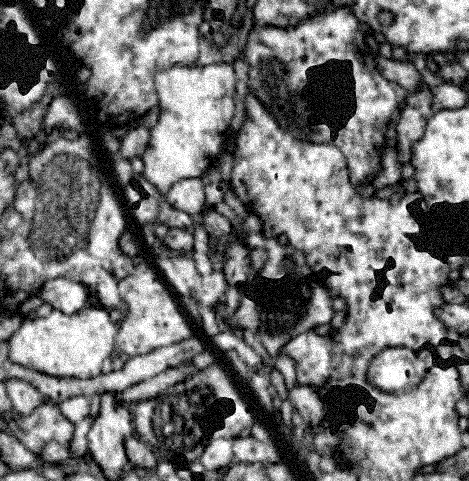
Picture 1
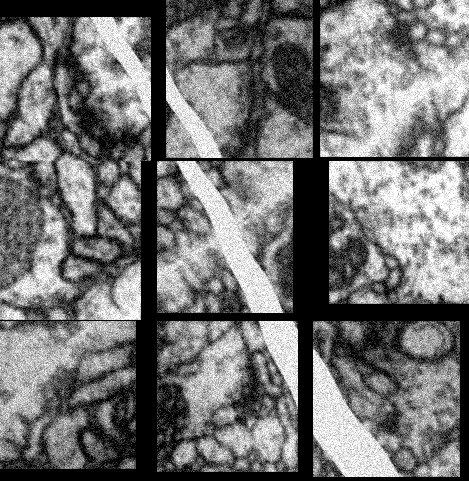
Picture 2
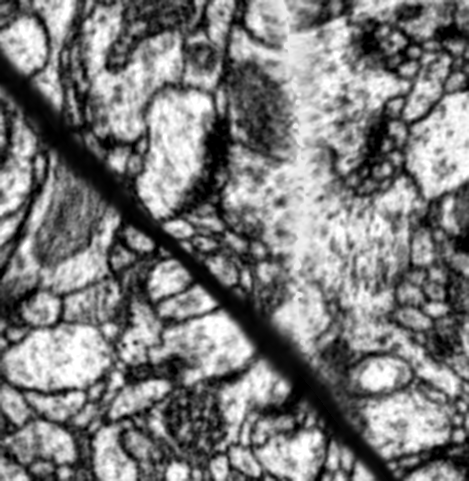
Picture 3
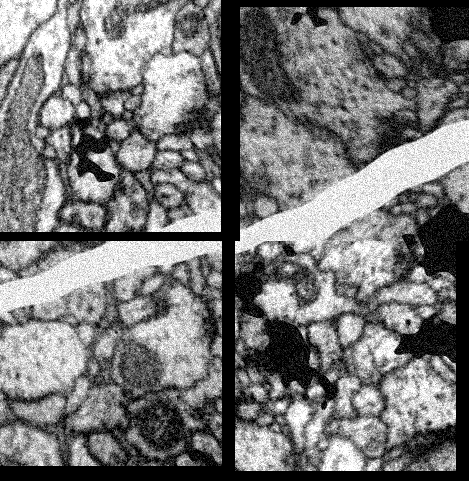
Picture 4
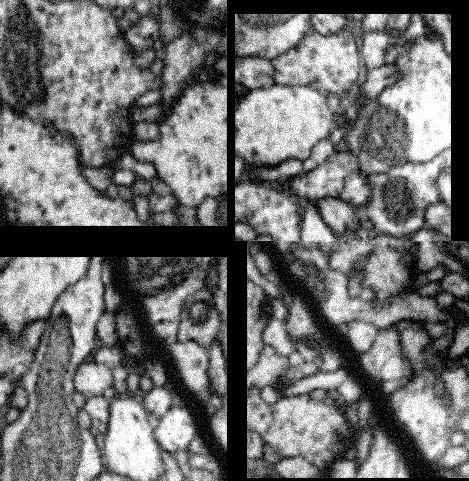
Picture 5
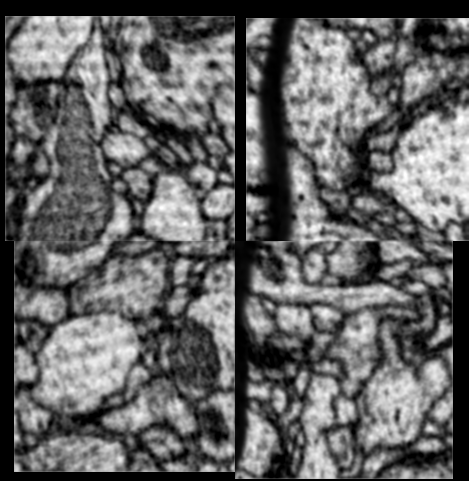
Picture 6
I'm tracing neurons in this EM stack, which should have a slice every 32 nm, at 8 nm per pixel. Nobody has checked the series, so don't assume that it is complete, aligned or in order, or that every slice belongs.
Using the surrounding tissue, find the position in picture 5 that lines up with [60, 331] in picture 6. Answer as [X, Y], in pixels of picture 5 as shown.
[260, 95]

